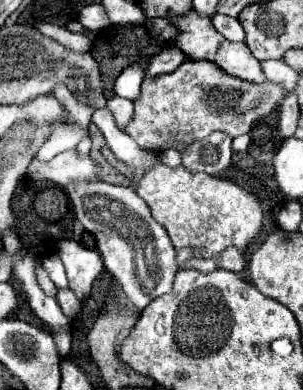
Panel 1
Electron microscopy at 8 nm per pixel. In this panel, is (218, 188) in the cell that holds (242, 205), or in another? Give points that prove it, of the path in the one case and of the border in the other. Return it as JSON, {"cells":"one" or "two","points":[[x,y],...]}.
{"cells":"one","points":[[235,194]]}

